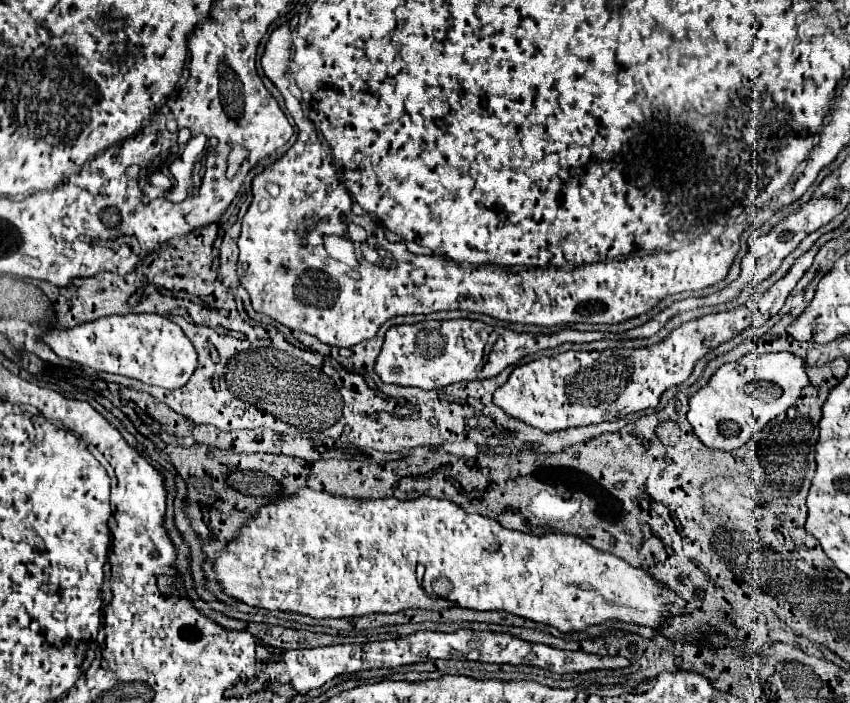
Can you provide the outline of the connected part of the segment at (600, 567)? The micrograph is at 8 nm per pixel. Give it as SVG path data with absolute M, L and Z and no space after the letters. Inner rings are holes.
M300 489L294 495L282 497L278 501L272 501L264 507L260 507L252 519L246 521L246 525L240 529L240 533L226 543L226 547L220 551L220 557L214 561L214 573L220 589L234 597L236 601L242 601L246 605L266 609L266 611L292 611L300 615L308 615L314 619L322 617L360 617L360 615L370 615L370 613L398 613L404 609L426 609L424 599L426 597L440 597L435 593L434 585L454 585L452 591L446 599L456 603L458 607L466 609L476 609L476 611L508 611L524 619L532 619L536 623L546 623L556 627L562 633L576 633L584 631L592 625L602 625L606 621L624 621L624 623L634 623L634 625L644 625L650 629L660 629L668 617L680 617L684 615L686 601L678 597L674 591L666 589L666 585L658 579L654 579L650 573L636 569L628 565L626 561L602 553L588 545L586 541L572 537L572 535L560 535L560 533L550 533L550 535L528 535L522 531L512 531L504 529L500 523L496 523L490 517L482 515L470 515L464 509L460 509L456 503L450 503L446 499L434 499L434 497L418 497L410 501L398 501L398 499L352 499L352 497L342 497L342 495L330 495L326 491L310 491L310 489ZM422 564L425 567L425 574L421 585L416 581L416 565Z

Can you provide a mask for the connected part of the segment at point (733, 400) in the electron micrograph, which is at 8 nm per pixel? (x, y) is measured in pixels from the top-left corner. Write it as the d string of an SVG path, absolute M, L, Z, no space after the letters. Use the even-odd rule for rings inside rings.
M790 353L746 355L740 361L722 365L710 381L690 397L688 421L694 435L710 449L734 451L748 443L770 419L786 411L808 385L802 357Z

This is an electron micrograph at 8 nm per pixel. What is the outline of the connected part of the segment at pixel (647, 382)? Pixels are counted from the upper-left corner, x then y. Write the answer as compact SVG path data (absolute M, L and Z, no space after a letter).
M798 257L796 265L792 265L790 271L778 279L756 303L748 305L746 301L738 309L692 319L670 331L666 339L654 345L642 349L618 347L590 353L566 351L552 357L540 357L528 365L520 365L512 371L506 385L494 393L494 403L508 415L546 433L580 425L594 425L604 419L624 417L628 413L656 407L660 395L668 387L684 383L690 377L696 361L702 359L710 349L736 337L750 325L764 325L772 315L776 315L808 267L810 259L806 261L806 257Z

